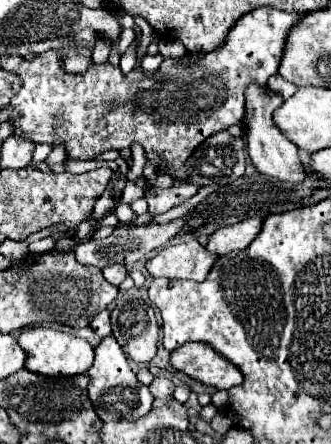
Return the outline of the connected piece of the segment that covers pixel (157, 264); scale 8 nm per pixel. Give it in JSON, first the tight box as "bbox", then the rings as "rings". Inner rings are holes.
{"bbox":[145,240,217,282],"rings":[[[189,240],[183,244],[163,248],[145,266],[153,278],[165,276],[177,280],[203,282],[215,260],[217,256],[211,254],[205,246],[201,246],[197,240]]]}

